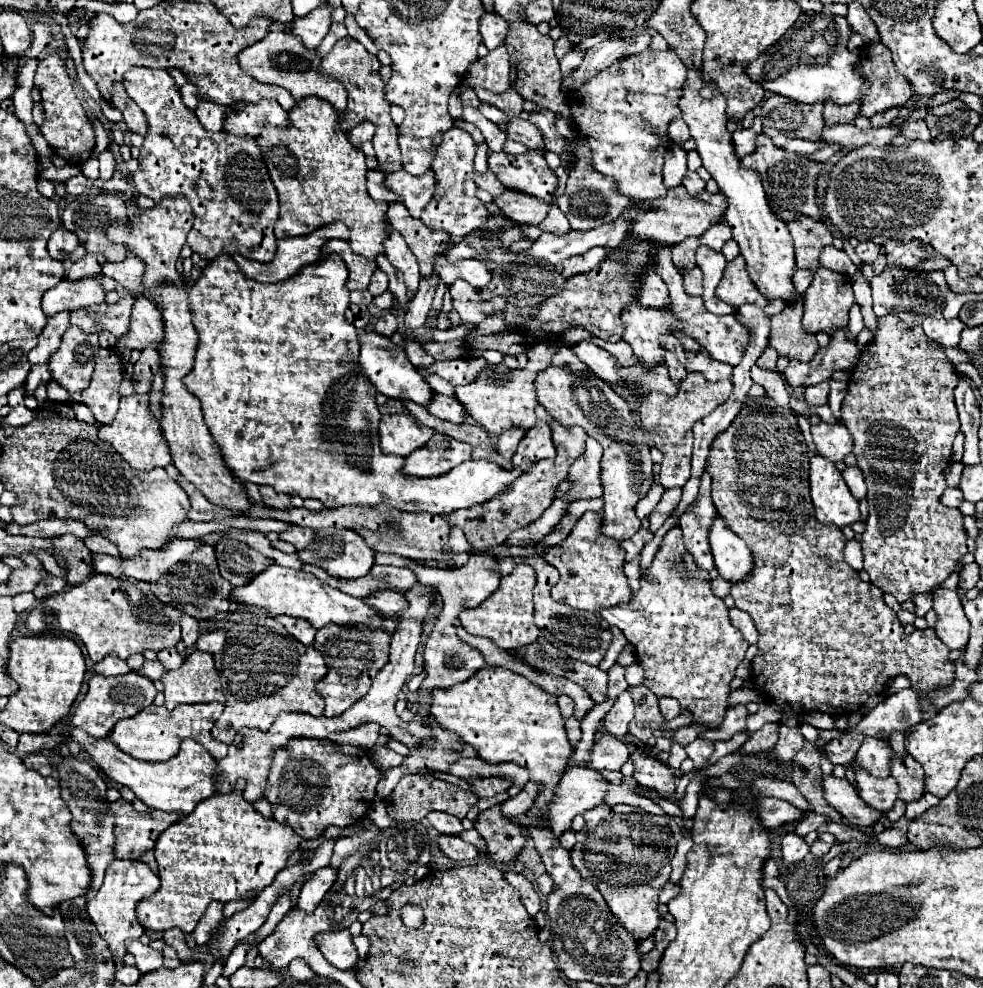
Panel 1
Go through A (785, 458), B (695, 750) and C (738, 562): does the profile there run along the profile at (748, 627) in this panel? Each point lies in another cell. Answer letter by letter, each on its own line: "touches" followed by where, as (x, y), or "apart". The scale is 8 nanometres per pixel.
A: touches (752, 619)
B: apart
C: apart

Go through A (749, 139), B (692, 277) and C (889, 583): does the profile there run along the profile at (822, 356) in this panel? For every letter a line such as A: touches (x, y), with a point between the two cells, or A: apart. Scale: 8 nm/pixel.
A: apart
B: apart
C: touches (857, 360)

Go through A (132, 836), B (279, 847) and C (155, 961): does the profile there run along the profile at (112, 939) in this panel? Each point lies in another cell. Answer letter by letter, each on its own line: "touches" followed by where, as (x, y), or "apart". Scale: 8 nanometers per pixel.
A: touches (140, 861)
B: touches (144, 898)
C: touches (126, 942)

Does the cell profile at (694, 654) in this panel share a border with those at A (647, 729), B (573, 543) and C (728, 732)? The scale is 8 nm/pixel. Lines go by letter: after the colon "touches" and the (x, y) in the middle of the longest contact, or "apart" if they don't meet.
A: touches (651, 690)
B: touches (616, 604)
C: touches (722, 720)

